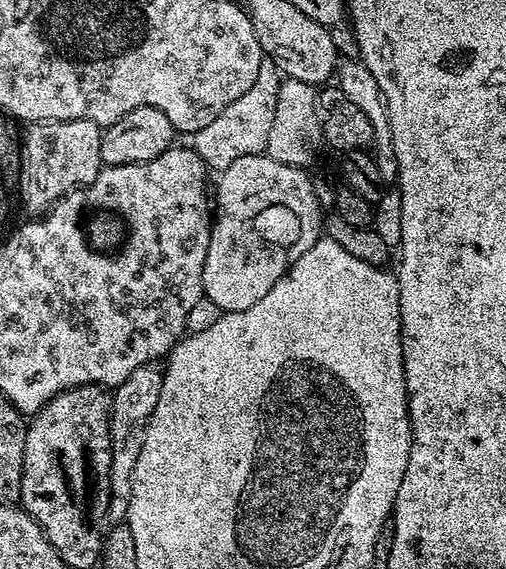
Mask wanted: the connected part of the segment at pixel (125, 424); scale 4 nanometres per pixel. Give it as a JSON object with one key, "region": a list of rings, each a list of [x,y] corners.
{"region":[[[151,364],[136,368],[124,384],[113,387],[110,399],[110,503],[106,509],[107,519],[111,523],[125,523],[128,504],[132,500],[136,460],[144,448],[144,432],[150,427],[152,412],[158,408],[162,385],[163,367]]]}

